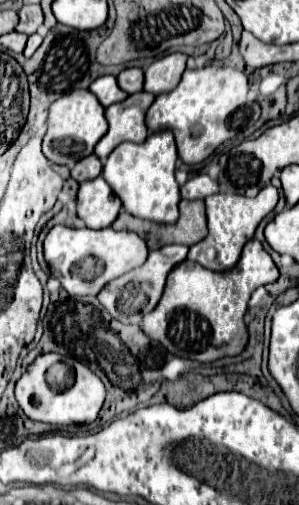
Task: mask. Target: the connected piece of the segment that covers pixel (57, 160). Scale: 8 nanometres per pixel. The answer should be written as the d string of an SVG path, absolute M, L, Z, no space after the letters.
M74 90L50 106L48 132L42 142L42 152L52 164L64 164L72 168L78 160L94 152L98 140L108 132L104 108L90 90Z

